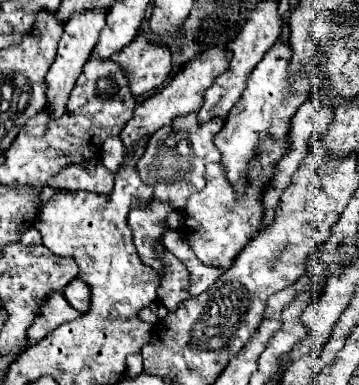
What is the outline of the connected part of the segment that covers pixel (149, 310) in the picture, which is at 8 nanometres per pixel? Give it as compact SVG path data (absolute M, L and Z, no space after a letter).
M153 302L150 306L141 310L138 314L140 320L144 320L144 322L148 322L150 324L157 324L159 320L164 318L168 314L168 310L164 308L164 306Z

